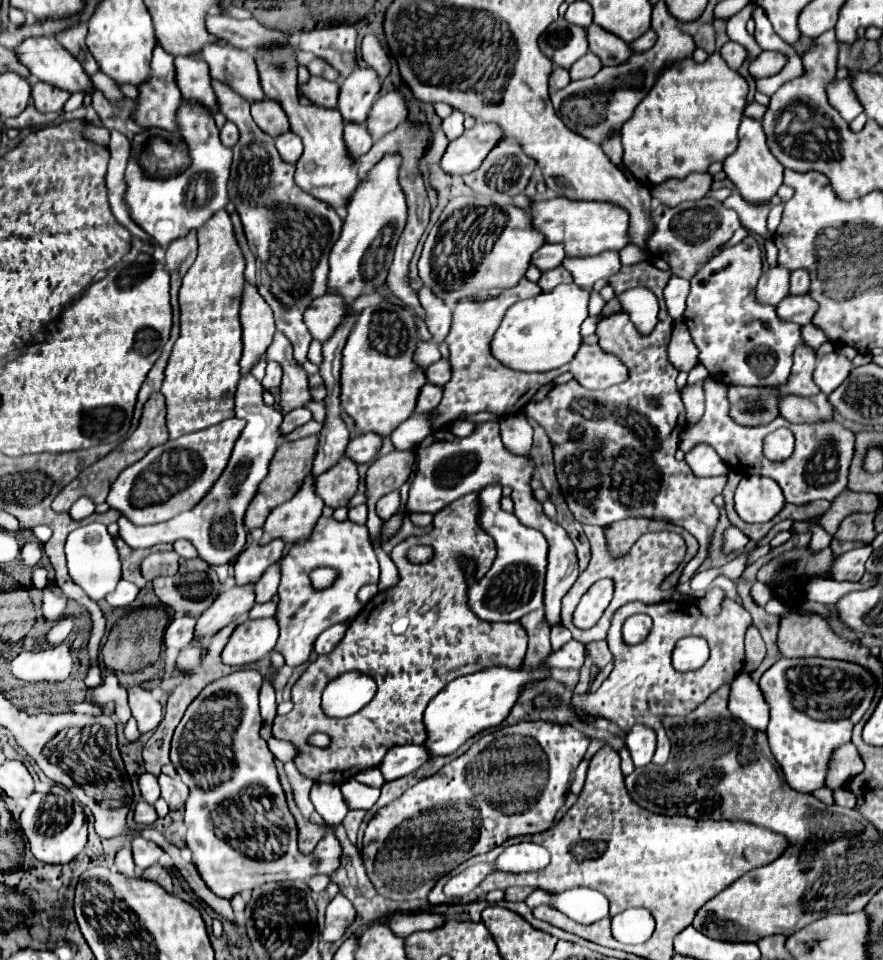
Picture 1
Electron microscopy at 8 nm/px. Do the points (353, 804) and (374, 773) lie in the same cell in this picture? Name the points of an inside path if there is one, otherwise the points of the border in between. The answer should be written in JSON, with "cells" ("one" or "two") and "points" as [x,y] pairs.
{"cells":"two","points":[[352,778],[356,779],[359,783],[365,784],[366,786],[381,788]]}

